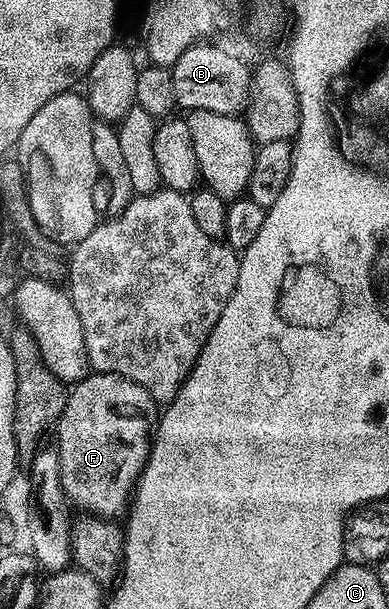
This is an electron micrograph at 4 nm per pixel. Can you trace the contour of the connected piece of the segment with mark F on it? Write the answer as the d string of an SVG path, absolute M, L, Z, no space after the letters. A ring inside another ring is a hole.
M114 372L87 374L83 380L73 385L66 397L64 410L56 421L56 451L60 458L60 478L71 505L86 506L85 509L89 513L97 516L117 517L117 512L121 513L134 495L138 475L142 472L150 453L151 436L155 427L156 405L148 390L144 390L144 386Z

